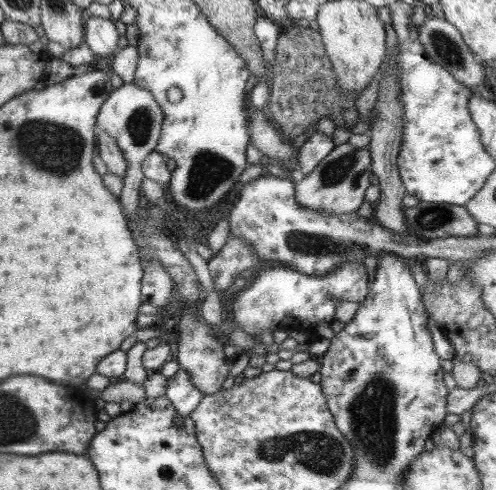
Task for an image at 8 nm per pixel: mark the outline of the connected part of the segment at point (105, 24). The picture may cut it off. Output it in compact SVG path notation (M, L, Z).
M91 16L84 20L85 40L93 54L108 58L114 55L122 27L112 19Z

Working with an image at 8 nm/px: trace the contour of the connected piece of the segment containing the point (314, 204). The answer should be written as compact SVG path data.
M349 143L335 146L324 160L320 161L304 177L294 177L296 201L312 211L328 214L356 212L364 202L366 188L375 183L370 165L370 147L351 147Z

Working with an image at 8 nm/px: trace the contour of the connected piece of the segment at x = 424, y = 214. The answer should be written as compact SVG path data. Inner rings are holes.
M420 201L414 207L404 207L403 213L408 232L426 242L478 233L479 223L463 206Z

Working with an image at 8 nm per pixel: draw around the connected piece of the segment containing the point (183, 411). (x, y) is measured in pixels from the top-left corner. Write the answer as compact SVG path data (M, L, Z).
M182 368L168 379L165 396L174 405L177 416L188 417L198 407L204 395L194 387Z

